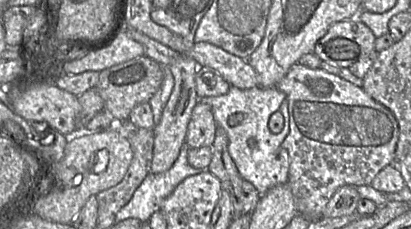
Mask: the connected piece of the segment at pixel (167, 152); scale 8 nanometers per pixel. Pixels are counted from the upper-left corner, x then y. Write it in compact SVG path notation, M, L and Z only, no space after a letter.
M179 55L168 67L174 77L174 87L163 109L159 123L153 128L154 147L150 172L154 174L167 171L176 161L181 147L186 142L187 127L192 110L199 101L195 84L198 68L196 60L187 55Z

